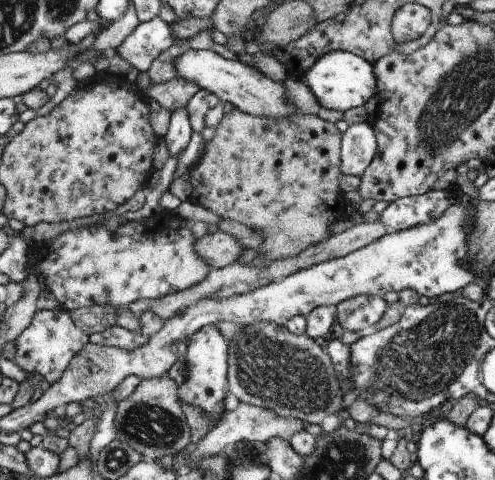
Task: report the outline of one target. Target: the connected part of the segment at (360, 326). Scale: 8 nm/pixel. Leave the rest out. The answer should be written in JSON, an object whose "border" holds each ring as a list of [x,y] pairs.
{"border":[[[355,296],[337,305],[337,320],[345,330],[367,333],[381,322],[388,306],[383,297]]]}

